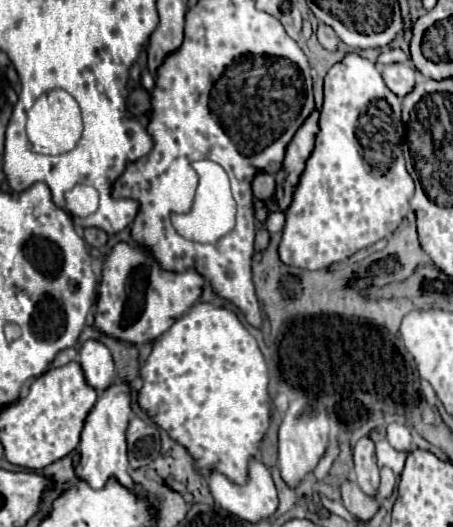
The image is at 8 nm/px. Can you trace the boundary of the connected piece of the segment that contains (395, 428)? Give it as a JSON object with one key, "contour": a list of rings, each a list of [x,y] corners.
{"contour":[[[392,422],[392,424],[388,424],[386,430],[388,430],[386,438],[396,450],[412,450],[410,430],[402,422]]]}

